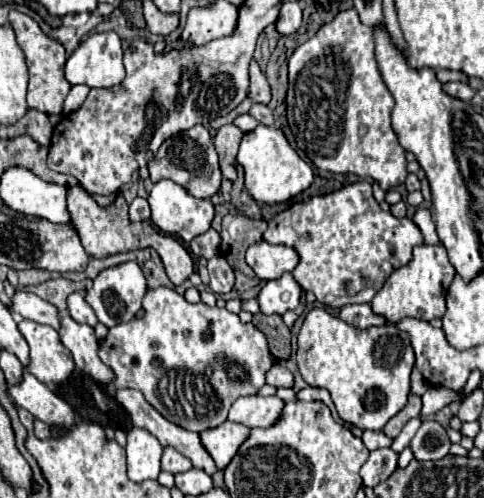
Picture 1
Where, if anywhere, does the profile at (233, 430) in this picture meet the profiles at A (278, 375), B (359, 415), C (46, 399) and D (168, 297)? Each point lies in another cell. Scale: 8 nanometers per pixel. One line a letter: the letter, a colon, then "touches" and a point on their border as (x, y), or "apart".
A: apart
B: apart
C: apart
D: touches (213, 427)

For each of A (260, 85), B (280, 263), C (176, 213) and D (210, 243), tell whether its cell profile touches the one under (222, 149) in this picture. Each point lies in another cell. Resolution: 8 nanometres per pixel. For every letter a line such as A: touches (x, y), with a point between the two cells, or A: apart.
A: apart
B: apart
C: apart
D: apart

